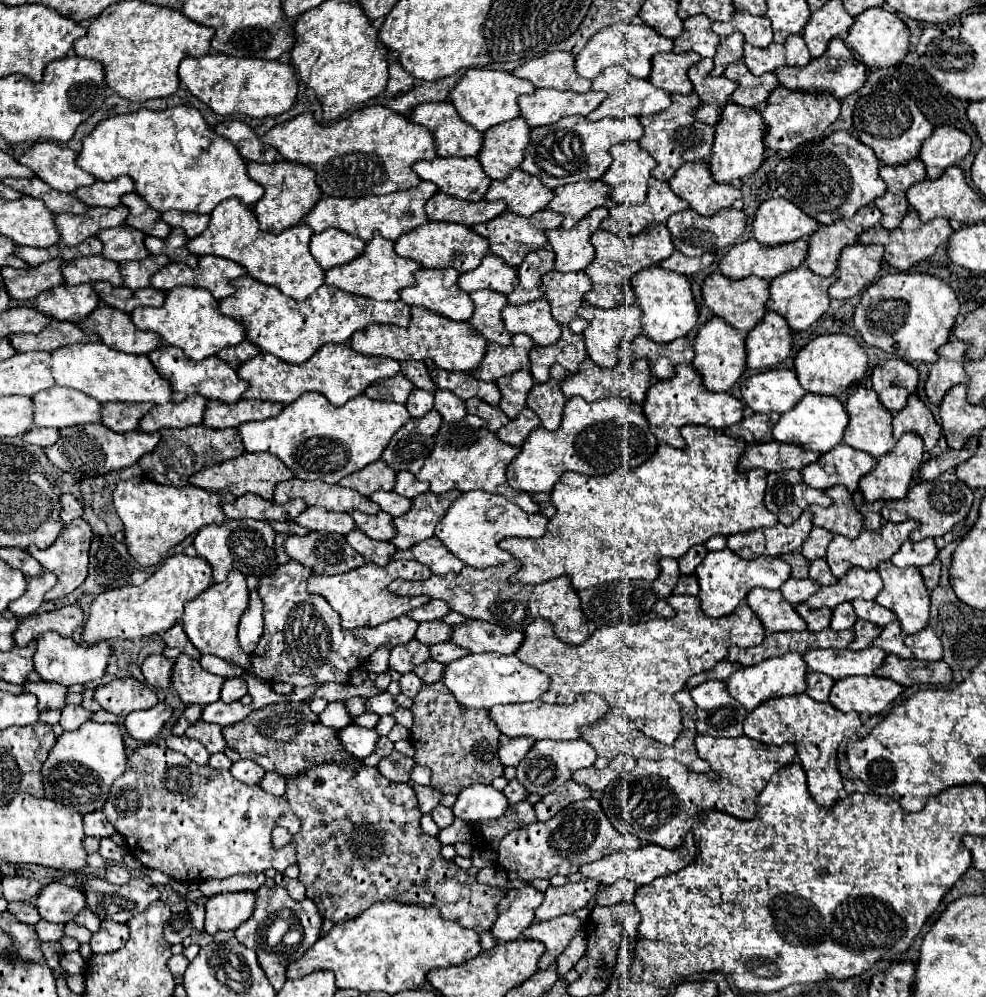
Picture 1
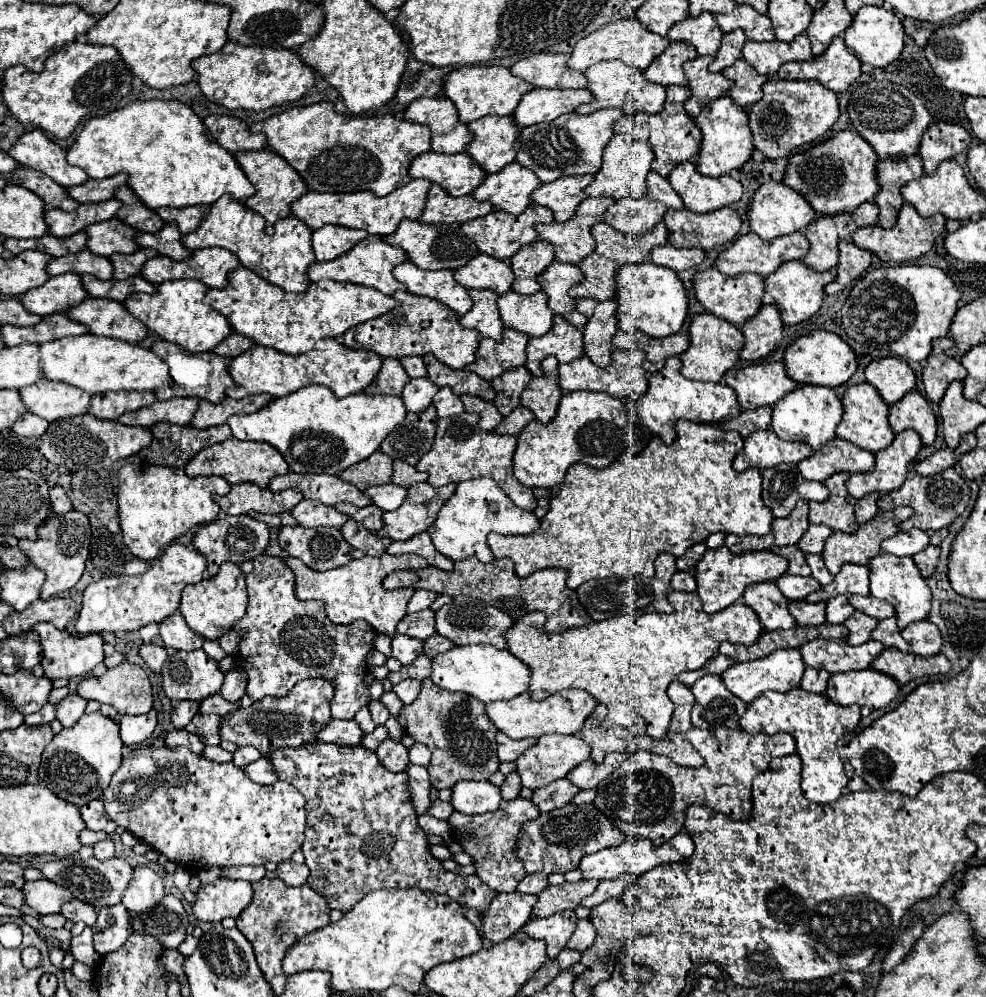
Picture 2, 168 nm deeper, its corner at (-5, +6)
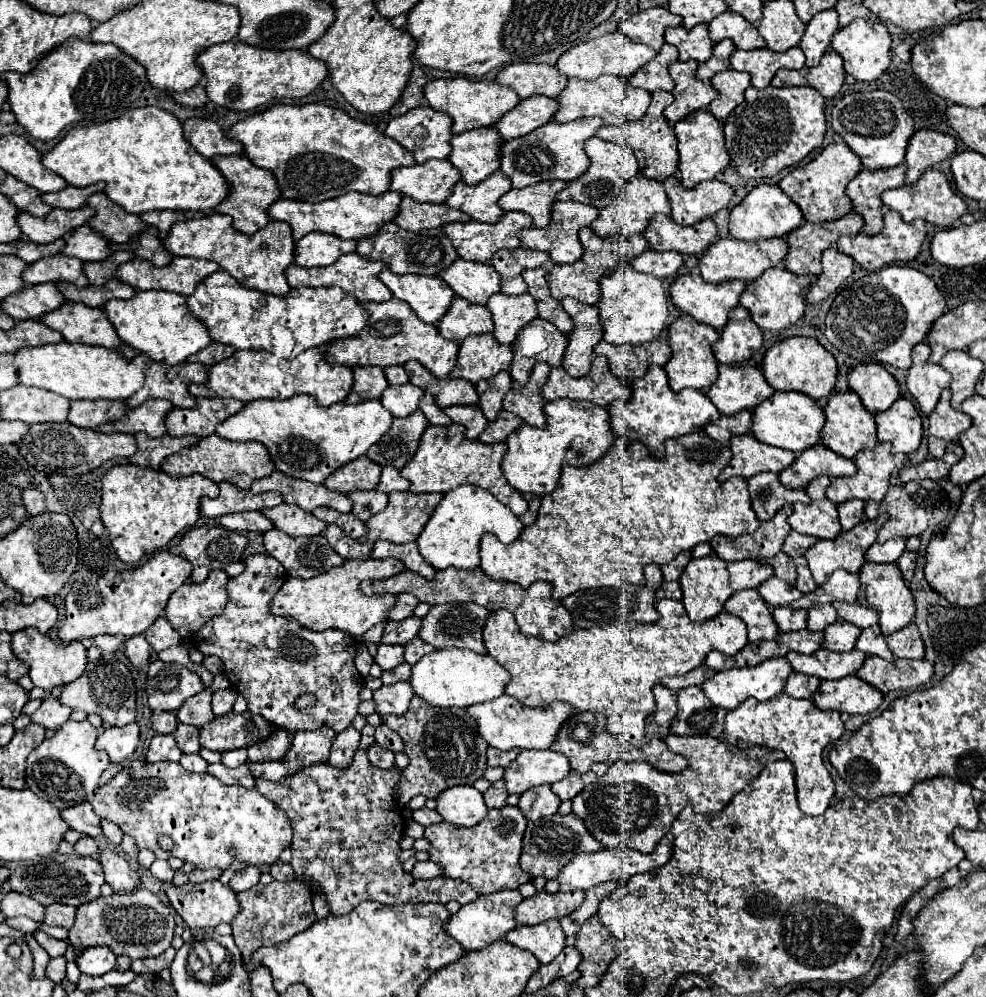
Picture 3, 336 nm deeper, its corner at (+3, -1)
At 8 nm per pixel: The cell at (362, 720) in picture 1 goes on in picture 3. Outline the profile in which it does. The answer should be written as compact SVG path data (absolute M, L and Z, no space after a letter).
M348 727L346 731L338 733L336 739L334 739L334 745L332 745L328 763L332 767L338 767L338 769L350 767L350 761L354 757L354 751L358 747L358 741L360 741L360 731L356 731L354 727Z

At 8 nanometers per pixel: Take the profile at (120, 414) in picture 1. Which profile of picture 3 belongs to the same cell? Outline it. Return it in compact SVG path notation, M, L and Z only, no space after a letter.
M70 401L70 411L68 411L68 421L74 423L76 427L88 427L96 429L102 423L108 421L118 421L126 415L128 407L122 401Z

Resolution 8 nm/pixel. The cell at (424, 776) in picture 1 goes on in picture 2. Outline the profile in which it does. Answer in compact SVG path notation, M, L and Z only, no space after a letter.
M416 742L416 744L410 748L410 762L416 764L416 766L428 766L428 764L430 764L430 754L432 754L432 752L430 752L424 744Z

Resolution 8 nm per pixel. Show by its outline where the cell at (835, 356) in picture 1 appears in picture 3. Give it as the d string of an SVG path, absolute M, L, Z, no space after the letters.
M790 337L774 343L764 359L762 359L762 373L764 379L776 391L800 391L812 399L820 399L830 395L836 383L838 365L836 359L816 341L810 337Z

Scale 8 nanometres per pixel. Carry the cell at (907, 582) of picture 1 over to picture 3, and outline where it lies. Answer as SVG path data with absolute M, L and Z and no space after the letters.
M864 563L858 577L860 577L860 583L862 583L860 593L858 593L858 603L874 609L878 613L878 625L880 625L884 637L888 637L894 631L912 623L912 619L914 619L914 599L912 599L912 593L908 589L908 585L902 579L902 575L898 573L898 567L894 567L894 563L892 565Z

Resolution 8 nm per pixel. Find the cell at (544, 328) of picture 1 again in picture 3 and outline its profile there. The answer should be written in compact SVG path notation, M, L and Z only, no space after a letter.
M494 293L488 303L488 311L494 319L494 337L498 343L514 343L518 331L538 317L536 303L528 293L510 297L504 293Z

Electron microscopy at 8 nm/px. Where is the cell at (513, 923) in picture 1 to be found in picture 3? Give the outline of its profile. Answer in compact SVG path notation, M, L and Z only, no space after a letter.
M504 889L492 895L484 895L480 899L476 899L474 903L462 905L458 913L450 915L450 919L446 921L444 931L450 933L464 951L476 951L482 949L498 939L502 939L508 931L516 929L516 919L514 919L514 907L522 901L520 891L516 889Z

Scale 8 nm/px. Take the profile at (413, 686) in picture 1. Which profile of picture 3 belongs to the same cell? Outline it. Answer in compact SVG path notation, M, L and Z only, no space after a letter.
M408 681L394 683L394 685L382 685L372 695L372 701L376 705L376 715L378 717L404 715L408 711L410 699L412 699L412 691L410 691Z

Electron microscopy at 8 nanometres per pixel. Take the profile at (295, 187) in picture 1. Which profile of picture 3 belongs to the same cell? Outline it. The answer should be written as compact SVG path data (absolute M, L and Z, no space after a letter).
M234 155L234 157L214 157L212 159L214 167L224 175L226 183L228 183L228 195L224 197L222 203L218 203L214 207L216 213L224 213L224 215L230 215L234 221L232 221L232 227L236 231L242 231L246 235L250 233L256 233L258 229L266 227L270 217L268 217L268 207L280 197L278 193L278 183L274 179L274 175L266 169L258 169L254 165L250 165L246 161L244 155Z

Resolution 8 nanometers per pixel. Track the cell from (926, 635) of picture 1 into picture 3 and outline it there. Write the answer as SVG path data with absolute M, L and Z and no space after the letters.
M910 623L904 629L898 629L890 637L886 637L886 643L894 657L924 659L924 643L922 643L922 639L918 635L918 627L914 627L914 623Z

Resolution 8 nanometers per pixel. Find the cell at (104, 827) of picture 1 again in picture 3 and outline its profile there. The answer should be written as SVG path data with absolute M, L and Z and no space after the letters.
M80 803L78 807L66 807L66 811L60 811L60 815L68 823L70 829L76 829L78 833L90 835L92 839L102 837L100 817L94 813L90 803Z

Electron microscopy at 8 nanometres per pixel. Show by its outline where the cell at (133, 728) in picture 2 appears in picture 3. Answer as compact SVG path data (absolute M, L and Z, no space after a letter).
M130 723L126 727L108 727L96 739L96 749L106 751L110 761L118 765L134 753L138 745L138 735L140 735L140 729L136 723Z

